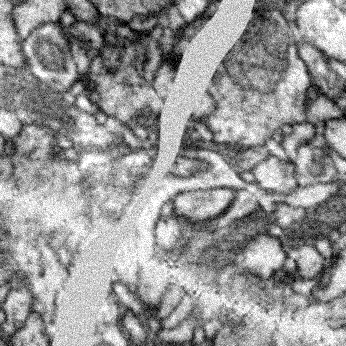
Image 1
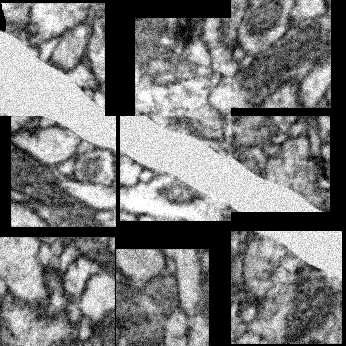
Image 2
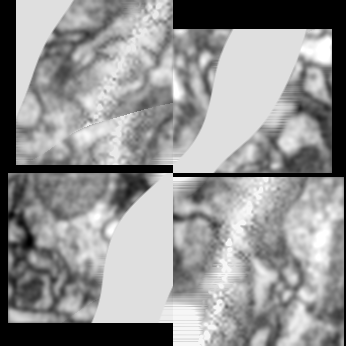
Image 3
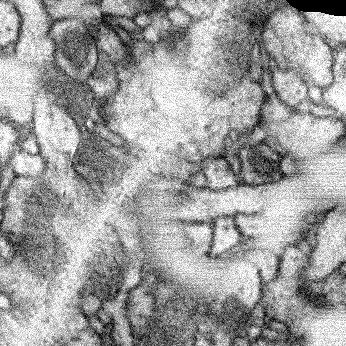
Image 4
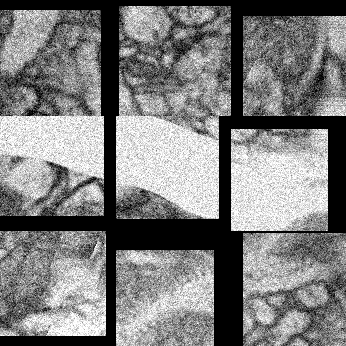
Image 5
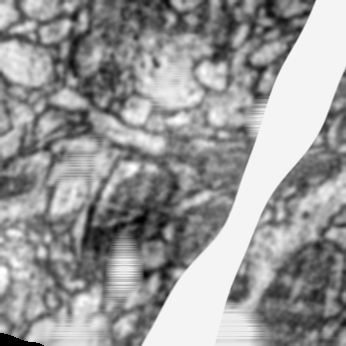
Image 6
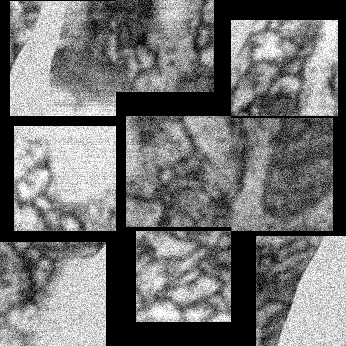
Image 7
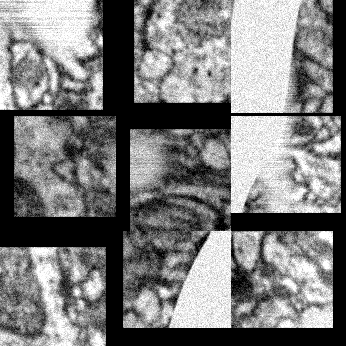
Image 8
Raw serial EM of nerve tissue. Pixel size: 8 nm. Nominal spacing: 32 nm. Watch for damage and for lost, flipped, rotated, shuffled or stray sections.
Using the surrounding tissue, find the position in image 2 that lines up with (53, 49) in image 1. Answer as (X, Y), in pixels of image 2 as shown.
(262, 9)

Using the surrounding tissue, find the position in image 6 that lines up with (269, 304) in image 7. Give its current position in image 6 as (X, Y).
(145, 161)

